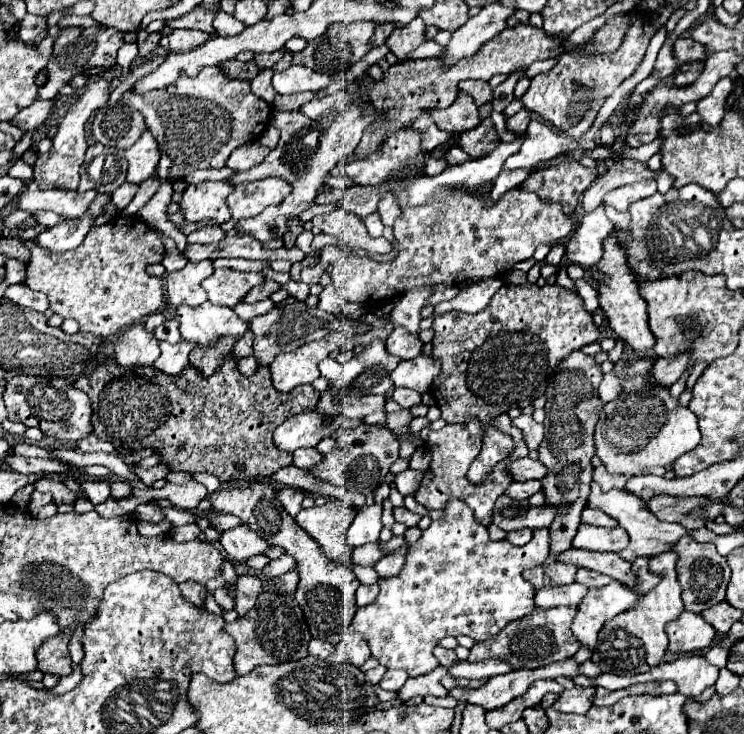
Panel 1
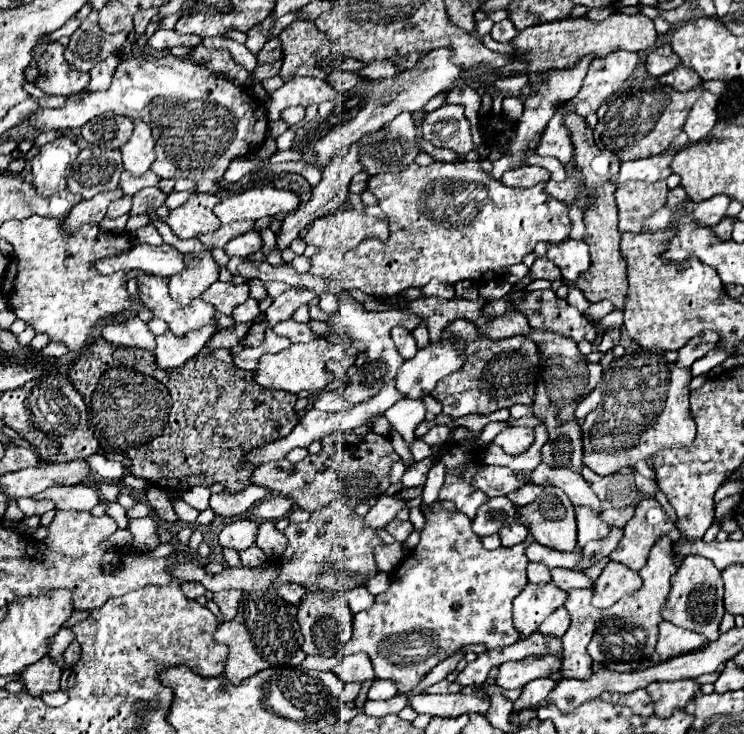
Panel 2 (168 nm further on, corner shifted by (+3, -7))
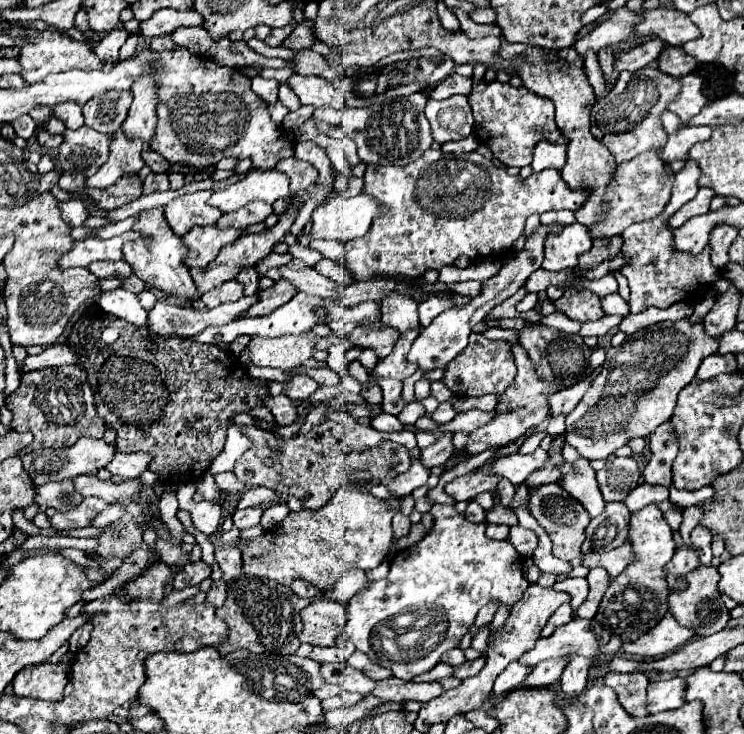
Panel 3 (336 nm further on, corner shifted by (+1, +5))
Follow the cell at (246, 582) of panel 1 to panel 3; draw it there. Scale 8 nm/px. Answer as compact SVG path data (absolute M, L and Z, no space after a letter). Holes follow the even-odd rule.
M217 580L213 582L211 590L207 592L207 602L209 604L215 604L215 608L219 608L227 598L227 584L223 580Z

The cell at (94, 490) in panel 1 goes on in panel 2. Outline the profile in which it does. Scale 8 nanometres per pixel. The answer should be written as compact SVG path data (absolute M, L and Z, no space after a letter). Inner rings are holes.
M103 502L106 505L106 514L111 516L118 523L120 529L127 529L129 520L125 514L124 508L117 502Z

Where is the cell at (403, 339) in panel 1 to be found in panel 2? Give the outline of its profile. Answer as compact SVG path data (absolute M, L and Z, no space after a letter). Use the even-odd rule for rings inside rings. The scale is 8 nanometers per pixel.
M393 328L391 330L391 338L399 350L399 354L405 358L405 360L411 360L417 352L417 344L415 344L415 338L411 336L409 330L405 328Z

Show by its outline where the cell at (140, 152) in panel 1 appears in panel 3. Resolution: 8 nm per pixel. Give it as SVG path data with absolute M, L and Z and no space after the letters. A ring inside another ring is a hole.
M149 74L137 78L137 84L133 84L131 92L133 92L133 104L121 130L129 140L143 140L149 146L157 126L157 114L155 114L157 96L153 78Z

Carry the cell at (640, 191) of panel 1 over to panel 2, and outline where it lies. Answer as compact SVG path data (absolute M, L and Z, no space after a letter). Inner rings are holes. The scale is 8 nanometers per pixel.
M629 180L627 184L621 184L615 192L619 206L619 232L641 234L643 220L665 206L667 192L669 188L665 180L657 180L653 184Z

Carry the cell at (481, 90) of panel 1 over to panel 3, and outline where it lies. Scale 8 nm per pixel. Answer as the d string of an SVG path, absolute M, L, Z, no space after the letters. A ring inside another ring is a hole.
M451 74L441 84L437 84L433 88L433 94L431 96L435 100L445 100L447 96L453 96L453 94L469 96L471 94L471 84L473 84L471 78L465 78L465 76L459 76L459 74Z

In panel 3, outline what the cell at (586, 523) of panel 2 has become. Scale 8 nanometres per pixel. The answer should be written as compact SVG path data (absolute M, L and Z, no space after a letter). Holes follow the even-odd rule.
M579 458L573 464L577 464L577 476L565 476L565 480L561 480L561 486L583 504L591 518L597 518L605 510L605 500L597 486L595 470L589 466L589 460L585 458Z

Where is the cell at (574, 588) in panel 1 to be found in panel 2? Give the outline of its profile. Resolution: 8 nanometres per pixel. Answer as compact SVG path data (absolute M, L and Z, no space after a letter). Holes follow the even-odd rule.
M557 608L541 626L539 632L543 636L551 636L551 638L561 638L569 628L569 612L565 608Z

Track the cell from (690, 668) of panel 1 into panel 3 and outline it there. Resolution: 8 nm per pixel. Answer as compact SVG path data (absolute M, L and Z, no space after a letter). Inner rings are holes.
M671 678L671 680L659 680L651 682L647 690L647 708L649 714L663 712L663 710L675 710L685 704L685 678Z

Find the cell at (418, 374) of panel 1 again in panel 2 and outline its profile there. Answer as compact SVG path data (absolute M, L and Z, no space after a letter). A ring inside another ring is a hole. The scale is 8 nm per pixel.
M449 340L449 342L435 342L421 348L415 358L407 360L397 372L397 390L403 392L407 398L423 398L427 396L435 384L457 372L463 366L463 340Z

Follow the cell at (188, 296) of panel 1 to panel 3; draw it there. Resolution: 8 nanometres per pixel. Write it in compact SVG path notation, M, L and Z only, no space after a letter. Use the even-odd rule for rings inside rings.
M197 226L189 234L183 236L183 242L187 246L187 256L183 264L187 268L201 268L205 270L207 264L211 264L223 246L233 244L243 234L243 230L237 228L225 228L217 230L215 226Z

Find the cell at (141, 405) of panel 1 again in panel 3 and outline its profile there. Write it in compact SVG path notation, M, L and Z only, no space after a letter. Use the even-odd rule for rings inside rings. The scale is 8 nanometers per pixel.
M91 306L85 314L77 316L80 316L79 320L75 315L71 317L58 342L67 341L77 354L79 366L87 372L89 386L95 394L97 414L117 432L115 448L127 454L139 450L147 452L151 456L149 468L163 484L199 482L211 462L221 454L225 432L231 426L233 416L263 406L269 396L267 380L251 378L233 352L225 352L215 344L177 340L177 336L153 336L147 328L133 328L133 324L127 324L125 320L105 316L99 306Z

